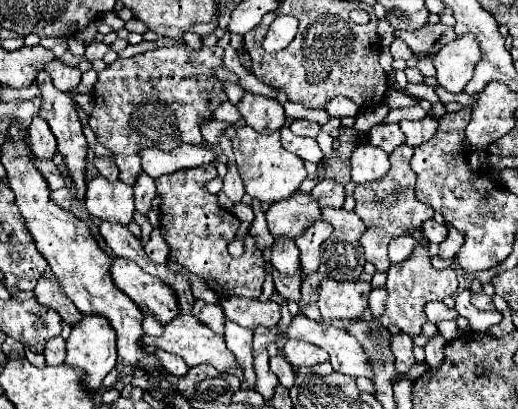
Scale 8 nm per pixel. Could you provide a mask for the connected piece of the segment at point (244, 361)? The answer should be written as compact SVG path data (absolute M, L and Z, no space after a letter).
M226 319L226 345L234 353L242 373L244 373L244 387L254 389L256 375L254 375L254 365L252 365L252 329L244 329L232 321Z

